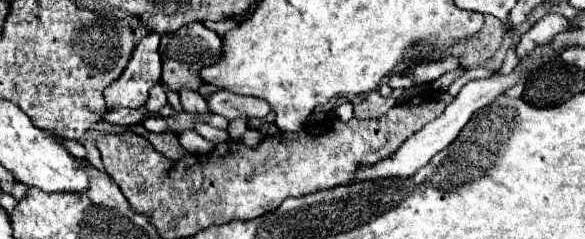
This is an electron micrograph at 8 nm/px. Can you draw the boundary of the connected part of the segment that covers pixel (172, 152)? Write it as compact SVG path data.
M141 123L130 125L126 127L126 129L147 138L147 140L149 140L161 154L165 154L167 158L177 160L177 158L183 158L183 156L187 154L187 150L181 148L181 144L179 144L179 140L177 140L175 134L156 134L148 132Z

